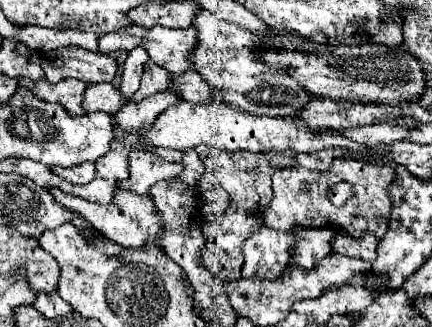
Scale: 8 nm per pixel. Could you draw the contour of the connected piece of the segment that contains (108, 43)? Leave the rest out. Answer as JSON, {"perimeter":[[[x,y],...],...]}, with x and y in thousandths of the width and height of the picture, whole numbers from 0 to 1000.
{"perimeter":[[[303,76],[299,89],[275,89],[275,101],[252,101],[252,107],[238,107],[229,113],[225,125],[225,156],[234,162],[266,162],[266,156],[303,156],[313,150],[313,138],[331,138],[331,150],[340,150],[350,187],[359,187],[368,205],[387,211],[391,223],[400,229],[414,229],[424,217],[438,217],[447,211],[442,193],[433,187],[433,162],[451,144],[456,131],[456,101],[447,83],[438,89],[387,89],[387,83],[317,83],[317,76]]]}

